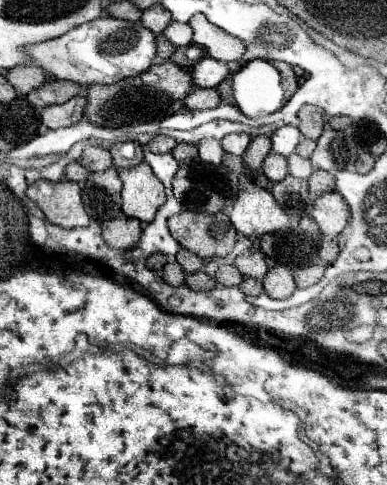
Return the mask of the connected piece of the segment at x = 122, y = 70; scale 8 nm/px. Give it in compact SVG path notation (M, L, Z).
M100 17L96 21L82 23L66 35L44 41L42 45L30 47L32 65L40 65L54 79L76 81L84 87L102 83L118 83L126 77L144 73L156 57L156 35L142 23L132 23L114 17Z

